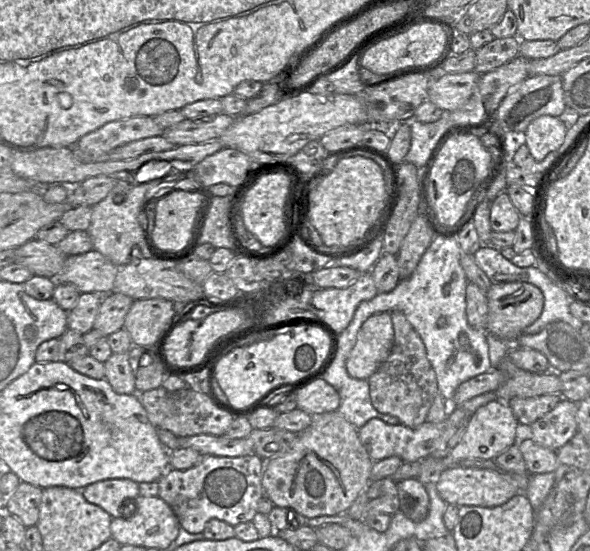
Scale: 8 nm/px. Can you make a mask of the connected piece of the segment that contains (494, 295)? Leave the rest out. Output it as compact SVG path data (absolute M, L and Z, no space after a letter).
M526 282L492 284L487 294L488 317L486 332L502 339L516 339L542 313L544 296L539 288Z

